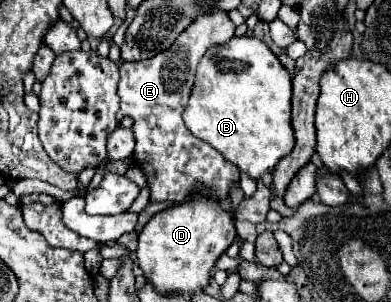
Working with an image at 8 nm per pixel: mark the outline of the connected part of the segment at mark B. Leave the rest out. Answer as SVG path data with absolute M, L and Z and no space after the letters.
M233 36L221 46L211 46L199 60L193 90L183 110L183 122L191 130L191 134L211 144L241 172L257 180L265 172L271 172L275 164L285 154L289 154L289 150L293 150L291 76L265 42L255 36Z

